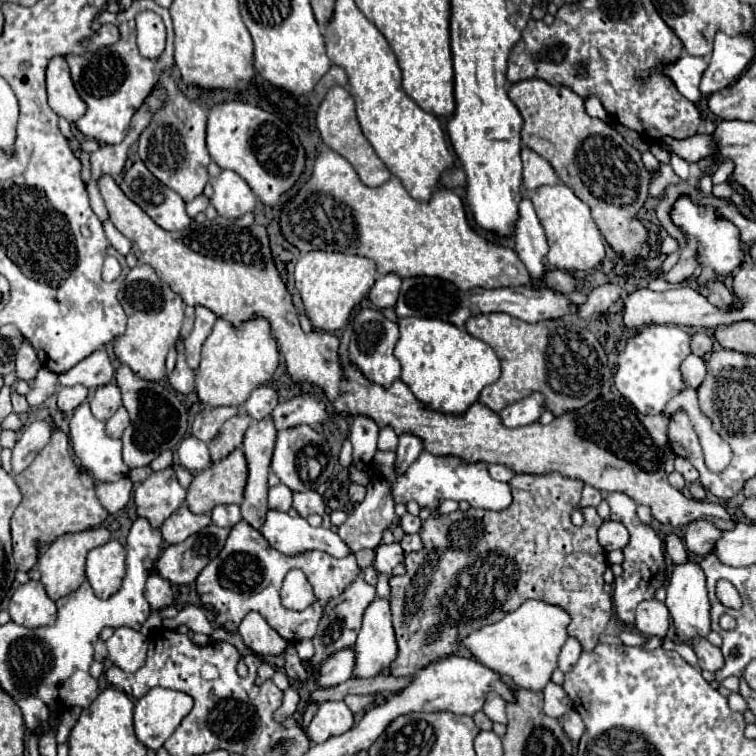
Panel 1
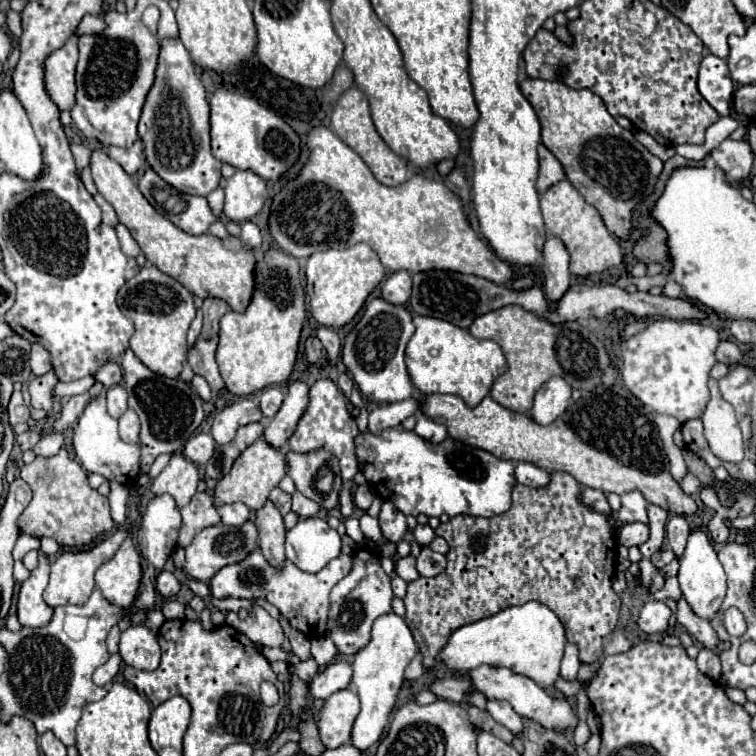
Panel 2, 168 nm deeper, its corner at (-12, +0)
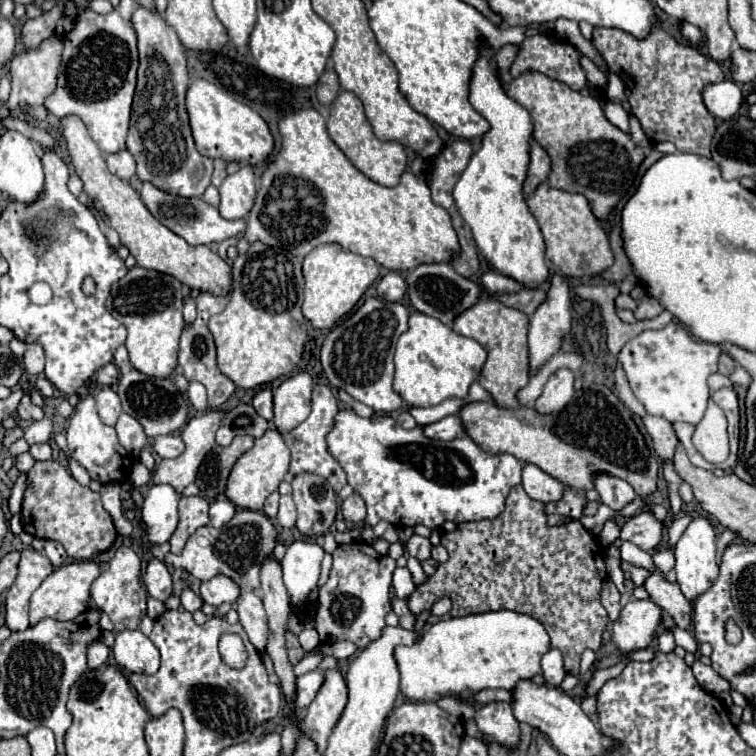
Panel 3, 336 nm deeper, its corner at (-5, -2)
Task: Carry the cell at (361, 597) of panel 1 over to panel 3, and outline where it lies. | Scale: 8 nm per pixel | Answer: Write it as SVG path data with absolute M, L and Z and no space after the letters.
M363 540L339 544L333 552L333 568L329 580L319 590L321 606L315 614L317 632L323 644L351 640L359 650L377 640L385 628L385 616L391 612L391 576L397 564L389 556L381 556Z

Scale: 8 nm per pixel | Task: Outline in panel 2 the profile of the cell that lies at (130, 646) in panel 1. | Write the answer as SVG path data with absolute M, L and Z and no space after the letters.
M132 624L120 638L122 660L136 670L156 670L160 664L160 646L156 634L144 624Z

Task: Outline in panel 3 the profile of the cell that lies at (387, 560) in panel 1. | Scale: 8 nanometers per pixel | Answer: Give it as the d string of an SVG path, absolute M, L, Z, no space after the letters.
M397 568L395 574L393 574L393 590L395 590L395 596L401 598L401 600L407 600L411 594L413 594L413 580L411 580L411 572L407 568Z

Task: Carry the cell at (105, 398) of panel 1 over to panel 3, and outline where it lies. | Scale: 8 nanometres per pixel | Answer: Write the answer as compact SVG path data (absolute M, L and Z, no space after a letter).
M101 388L99 394L95 396L97 400L97 410L101 416L103 424L113 426L121 414L121 400L113 388Z

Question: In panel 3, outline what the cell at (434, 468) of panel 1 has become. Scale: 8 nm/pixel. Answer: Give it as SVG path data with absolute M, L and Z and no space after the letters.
M341 408L335 416L333 428L327 434L327 452L341 464L347 474L349 486L363 496L367 504L365 524L375 526L385 520L393 526L417 526L423 524L427 528L441 528L445 520L461 524L483 518L497 518L505 508L505 498L509 490L521 484L521 462L511 454L489 454L481 450L469 436L441 442L431 440L423 434L423 428L417 426L413 430L401 428L395 418L387 414L379 414L373 418L361 418L349 408Z

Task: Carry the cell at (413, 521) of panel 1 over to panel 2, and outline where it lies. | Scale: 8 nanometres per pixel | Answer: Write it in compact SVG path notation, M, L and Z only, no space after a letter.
M418 524L418 526L414 528L414 538L416 538L416 540L418 540L418 544L422 544L422 546L430 544L434 536L436 536L436 534L434 534L434 530L432 530L428 524L426 524L426 526Z

